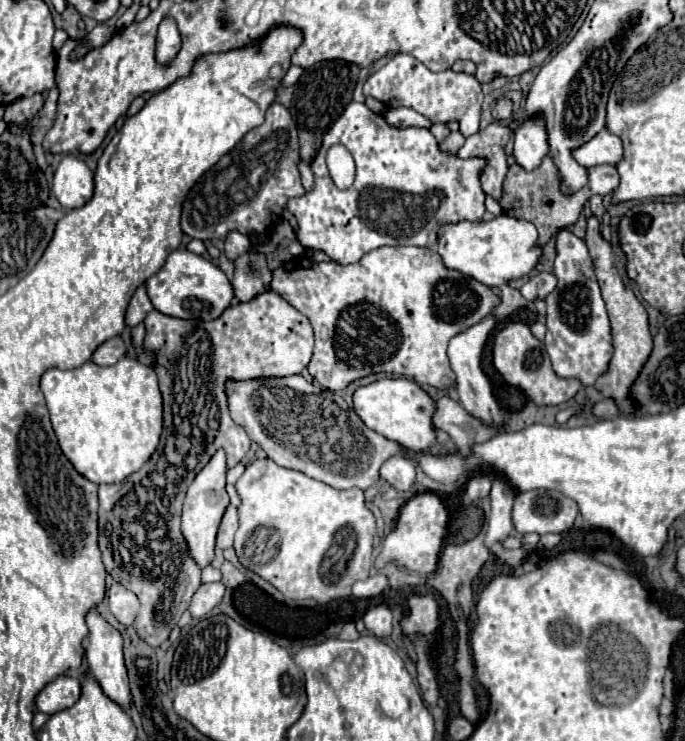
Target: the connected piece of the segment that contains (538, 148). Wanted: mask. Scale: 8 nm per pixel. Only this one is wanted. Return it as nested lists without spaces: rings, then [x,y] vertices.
[[[542,117],[528,119],[514,133],[514,159],[524,171],[532,171],[548,155],[548,137]]]

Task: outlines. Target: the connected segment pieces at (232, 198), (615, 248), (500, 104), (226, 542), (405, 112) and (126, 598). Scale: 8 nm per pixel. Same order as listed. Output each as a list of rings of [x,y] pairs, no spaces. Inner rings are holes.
[[[274,103],[266,111],[266,121],[246,133],[246,137],[192,187],[182,209],[182,231],[200,241],[224,239],[232,229],[248,237],[270,233],[270,221],[272,225],[280,221],[288,199],[306,193],[302,191],[298,163],[296,125],[288,109]],[[284,175],[290,177],[290,185],[280,181]]]
[[[596,215],[588,217],[586,245],[590,249],[590,255],[592,255],[592,261],[596,267],[596,277],[598,277],[602,297],[606,301],[606,309],[608,309],[608,317],[610,317],[610,325],[612,325],[612,347],[614,347],[612,361],[608,363],[608,369],[598,377],[596,389],[602,393],[602,397],[612,397],[624,413],[632,413],[634,401],[628,399],[628,389],[634,383],[634,379],[638,377],[642,365],[646,363],[646,359],[652,351],[648,313],[644,309],[644,305],[636,299],[634,291],[630,289],[630,285],[624,277],[624,271],[626,271],[624,251],[620,249],[620,245],[612,245],[612,243],[604,241],[604,237],[600,235],[600,221]]]
[[[500,97],[492,107],[492,117],[496,121],[508,121],[512,117],[512,101],[508,97]]]
[[[228,505],[228,507],[226,507],[226,513],[224,513],[224,517],[222,517],[220,529],[218,529],[216,547],[220,547],[220,549],[232,547],[232,543],[234,543],[234,535],[236,535],[236,529],[238,529],[238,511],[236,511],[234,505]]]
[[[398,107],[398,109],[388,109],[384,113],[384,119],[388,121],[388,125],[392,127],[410,127],[410,125],[418,125],[418,127],[430,127],[432,123],[422,117],[420,113],[406,109],[406,107]]]
[[[112,583],[112,587],[108,589],[108,597],[110,597],[110,611],[112,611],[112,615],[122,625],[126,625],[126,627],[132,625],[136,615],[138,615],[138,609],[140,609],[138,597],[130,589],[120,585],[120,583]]]

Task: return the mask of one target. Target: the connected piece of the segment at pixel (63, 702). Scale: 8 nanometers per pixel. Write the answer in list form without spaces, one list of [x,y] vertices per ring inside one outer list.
[[[56,677],[52,683],[48,683],[36,697],[36,709],[42,713],[58,713],[62,709],[72,707],[82,693],[80,679],[72,677]]]

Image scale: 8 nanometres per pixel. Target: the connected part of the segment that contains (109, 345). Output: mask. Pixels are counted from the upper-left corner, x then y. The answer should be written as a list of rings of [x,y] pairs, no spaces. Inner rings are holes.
[[[112,337],[94,351],[92,361],[96,365],[114,365],[118,359],[124,357],[124,353],[126,353],[126,345],[122,337]]]

